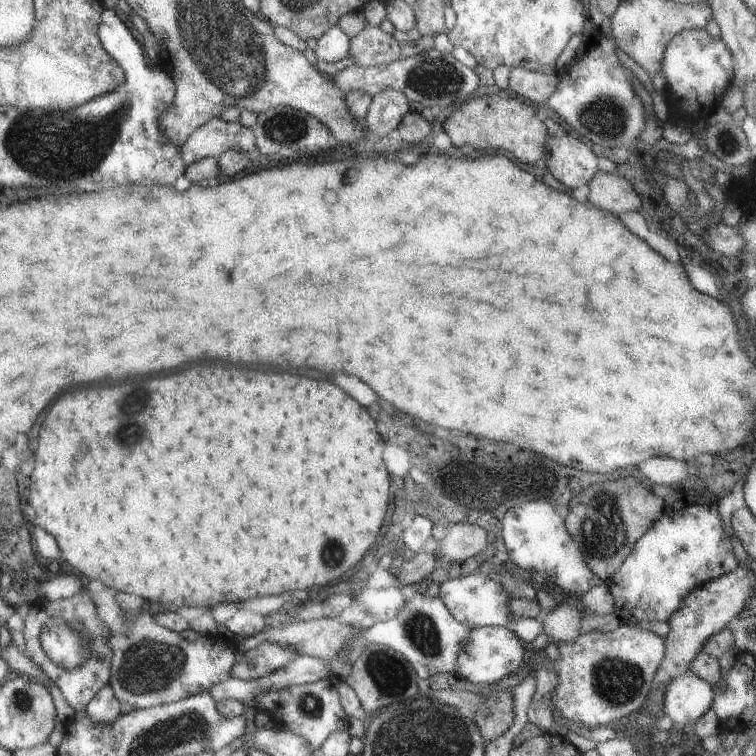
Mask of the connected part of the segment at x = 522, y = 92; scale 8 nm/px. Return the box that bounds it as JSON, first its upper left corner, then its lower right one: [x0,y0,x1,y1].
[506,67,559,106]

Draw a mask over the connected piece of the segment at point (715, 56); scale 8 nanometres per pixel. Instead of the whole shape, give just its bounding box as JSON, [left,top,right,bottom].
[659,28,733,104]

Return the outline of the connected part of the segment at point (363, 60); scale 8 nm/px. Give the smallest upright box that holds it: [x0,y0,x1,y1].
[349,25,401,67]

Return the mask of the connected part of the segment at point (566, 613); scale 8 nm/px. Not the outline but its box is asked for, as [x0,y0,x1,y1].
[540,603,584,643]

